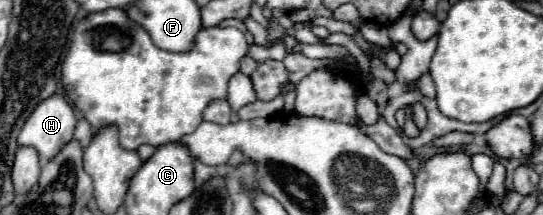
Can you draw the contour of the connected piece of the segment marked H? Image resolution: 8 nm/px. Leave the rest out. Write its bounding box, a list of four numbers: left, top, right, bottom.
[17,94,77,160]

